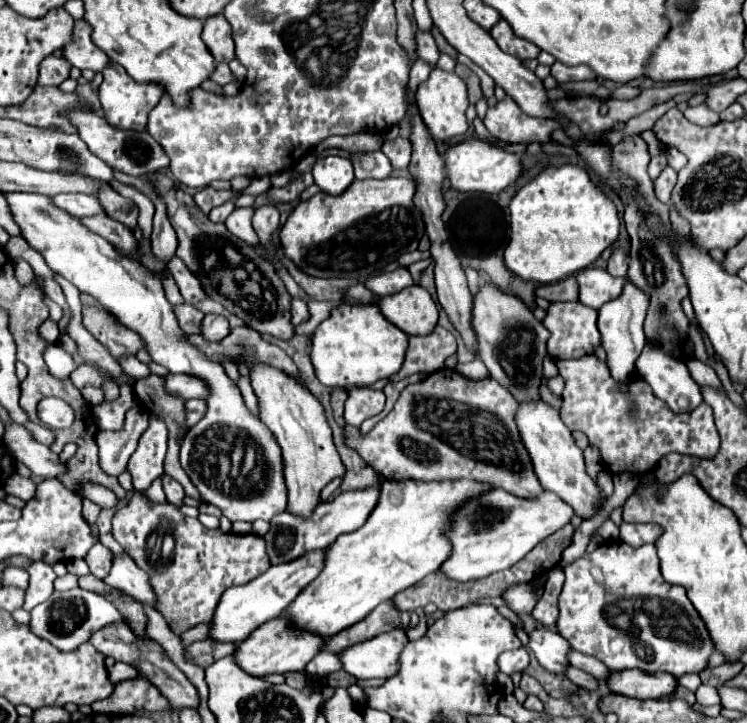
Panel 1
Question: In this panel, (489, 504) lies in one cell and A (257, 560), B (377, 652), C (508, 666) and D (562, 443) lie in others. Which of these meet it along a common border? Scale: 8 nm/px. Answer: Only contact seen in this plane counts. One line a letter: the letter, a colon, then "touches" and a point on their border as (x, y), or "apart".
A: apart
B: apart
C: apart
D: touches (562, 499)

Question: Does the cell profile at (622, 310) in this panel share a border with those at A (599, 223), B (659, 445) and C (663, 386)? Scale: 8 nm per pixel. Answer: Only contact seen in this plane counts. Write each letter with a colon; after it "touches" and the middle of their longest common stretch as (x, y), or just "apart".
A: apart
B: touches (616, 380)
C: touches (636, 360)

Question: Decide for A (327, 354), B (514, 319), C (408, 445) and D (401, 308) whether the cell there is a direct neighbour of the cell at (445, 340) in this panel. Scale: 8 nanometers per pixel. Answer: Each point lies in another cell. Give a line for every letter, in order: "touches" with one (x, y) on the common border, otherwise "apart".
A: touches (404, 358)
B: apart
C: touches (436, 370)
D: touches (424, 336)

